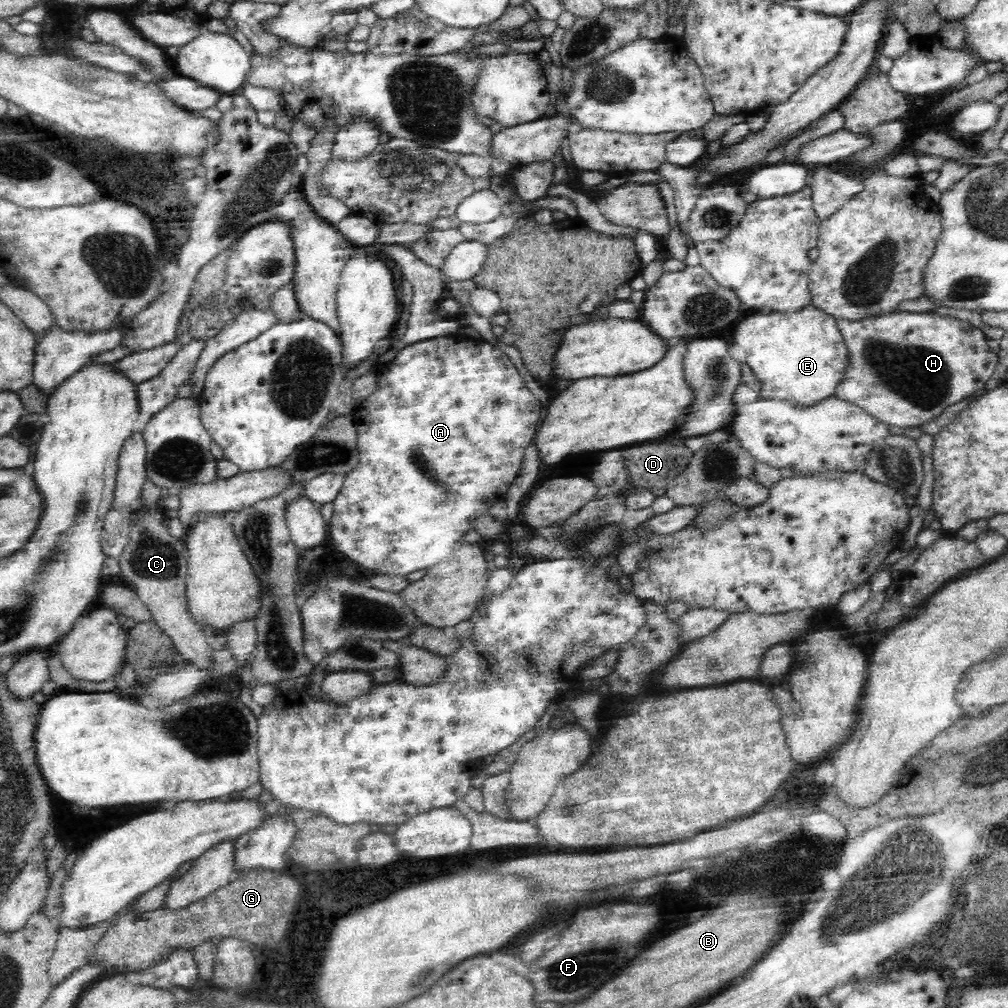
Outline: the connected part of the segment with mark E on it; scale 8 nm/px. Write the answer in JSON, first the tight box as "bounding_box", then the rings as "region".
{"bounding_box":[733,305,849,406],"region":[[[814,305],[805,306],[796,313],[744,315],[733,326],[733,343],[746,351],[745,362],[754,370],[762,382],[762,394],[766,400],[792,401],[800,406],[816,406],[826,397],[835,395],[838,384],[843,380],[849,366],[849,351],[835,318]]]}

